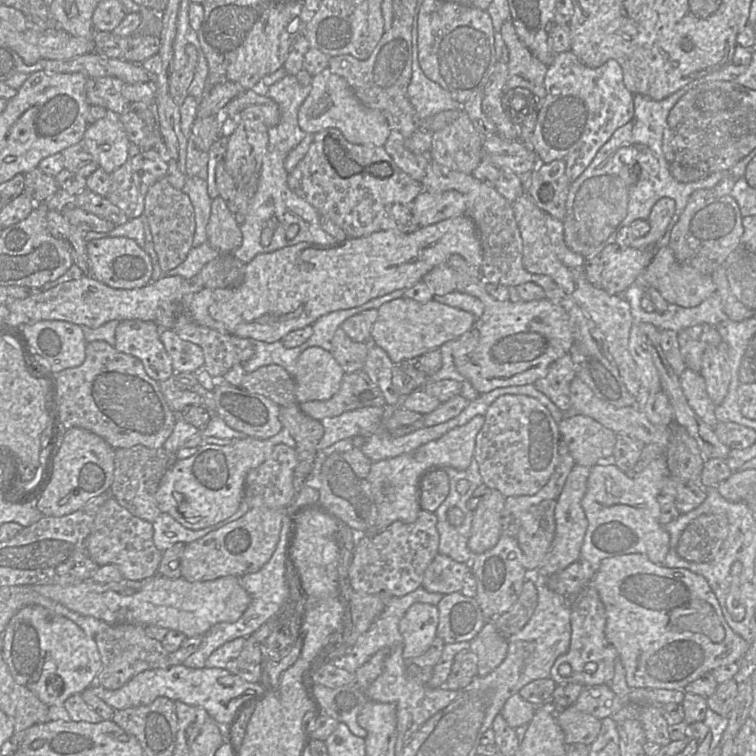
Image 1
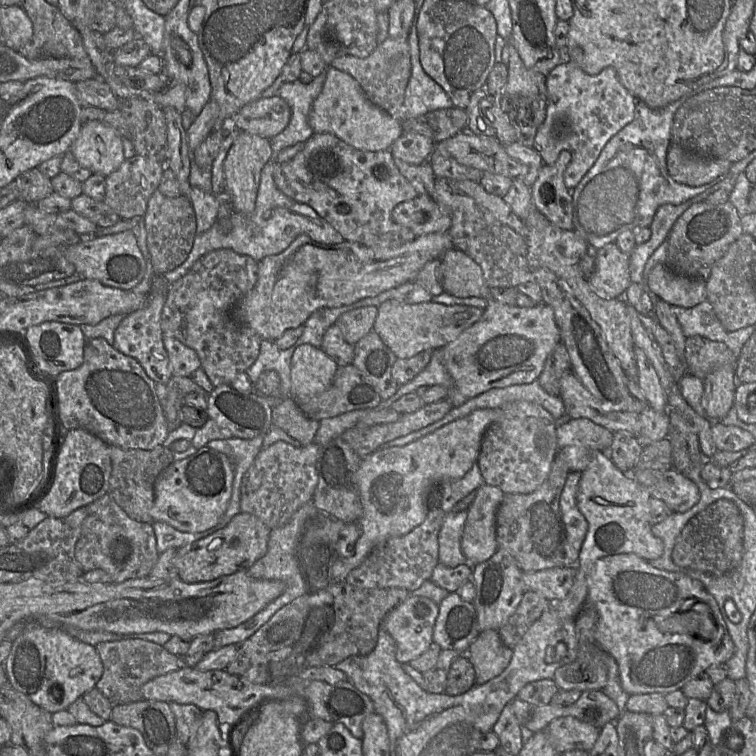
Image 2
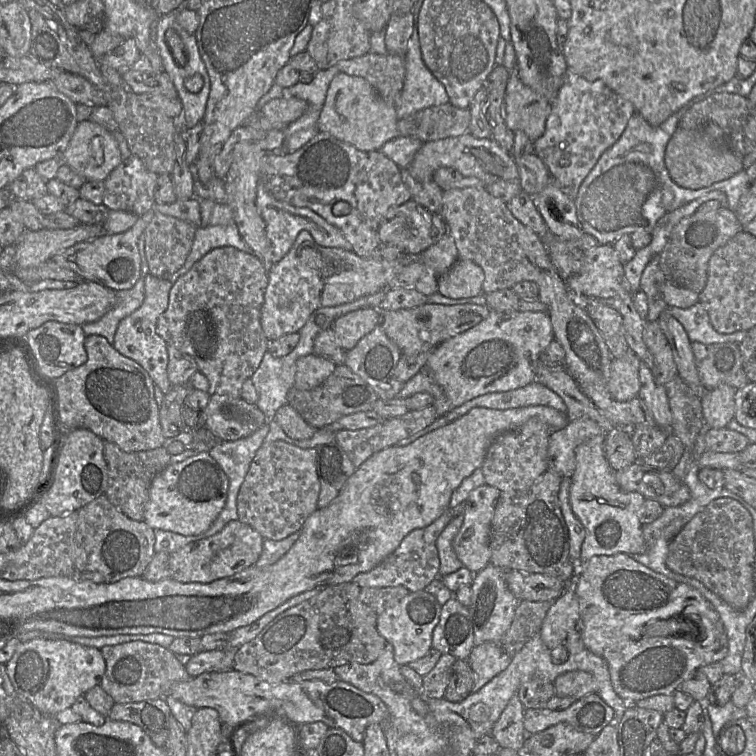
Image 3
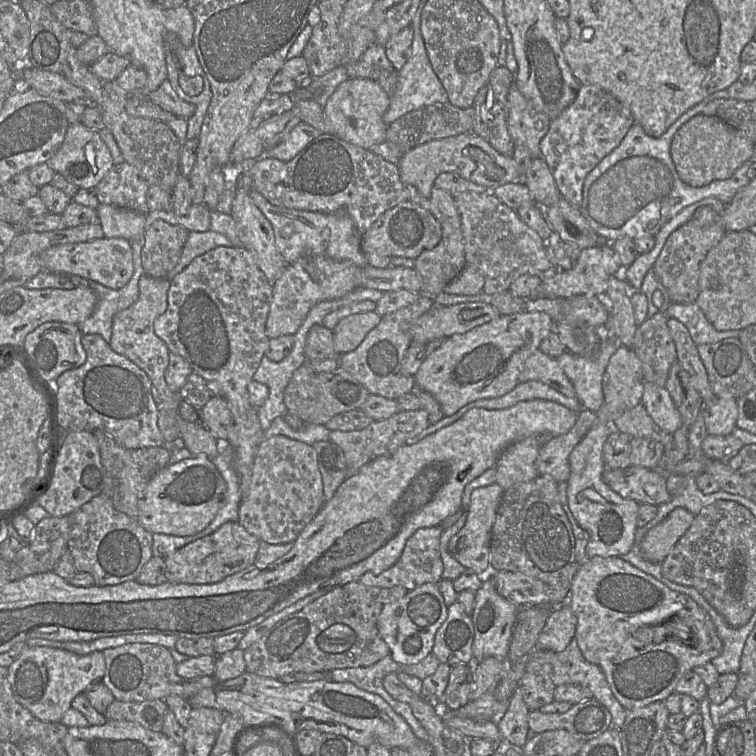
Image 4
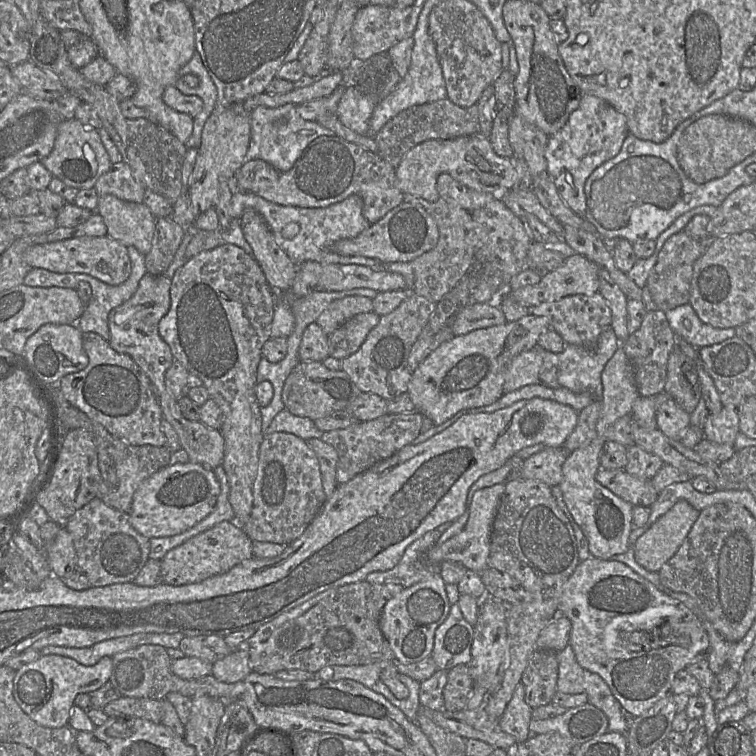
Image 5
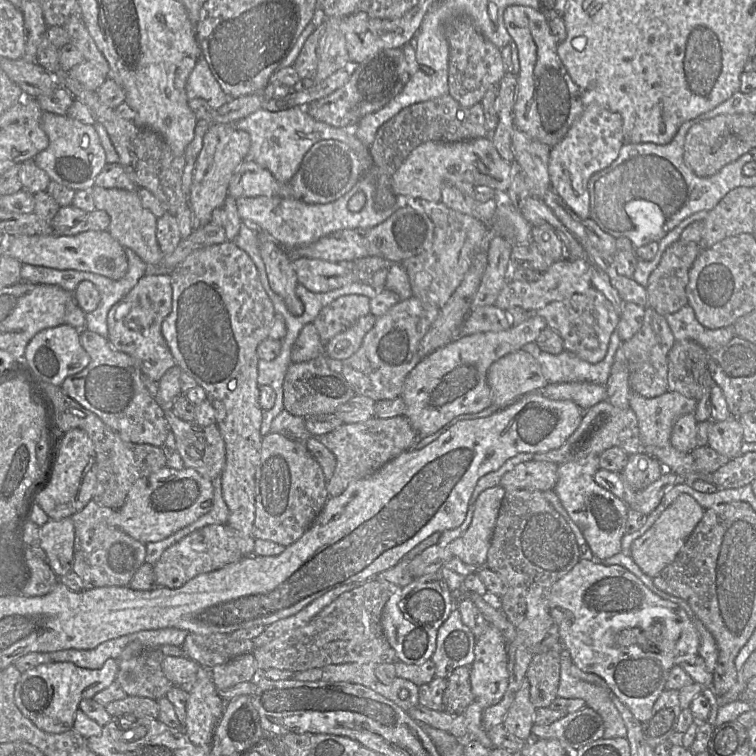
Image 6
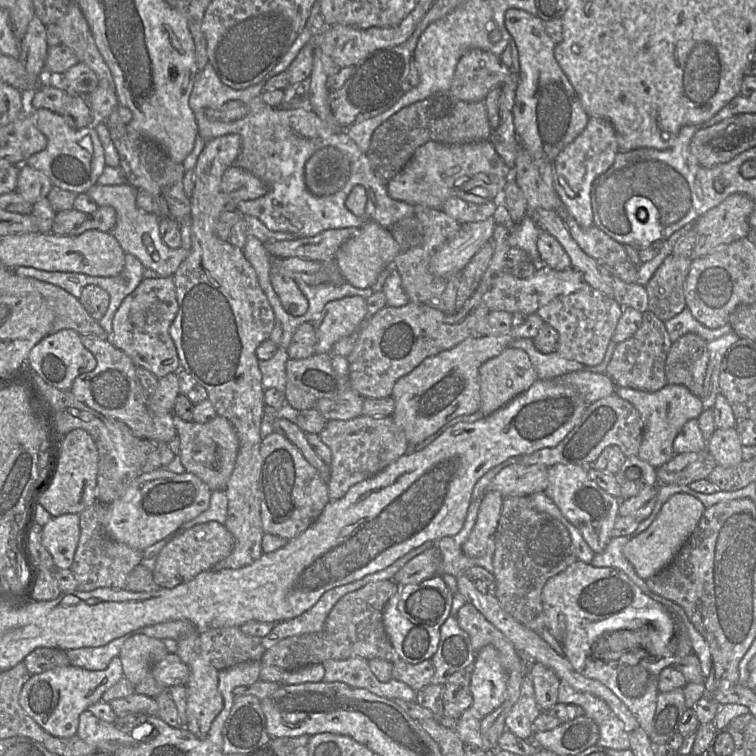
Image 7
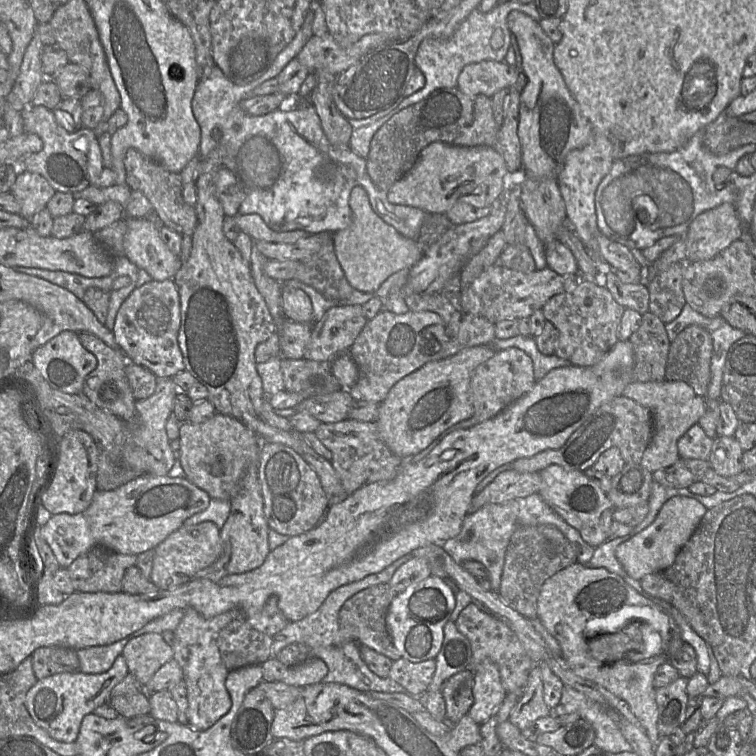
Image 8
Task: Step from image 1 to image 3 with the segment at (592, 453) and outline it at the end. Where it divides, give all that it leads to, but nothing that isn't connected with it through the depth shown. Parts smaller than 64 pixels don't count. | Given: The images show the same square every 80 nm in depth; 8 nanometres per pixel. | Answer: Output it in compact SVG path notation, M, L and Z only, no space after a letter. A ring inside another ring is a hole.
M588 417L569 421L564 428L552 430L548 446L548 469L557 472L563 478L572 478L576 469L575 448L584 441L598 435L605 435L606 437L606 431Z

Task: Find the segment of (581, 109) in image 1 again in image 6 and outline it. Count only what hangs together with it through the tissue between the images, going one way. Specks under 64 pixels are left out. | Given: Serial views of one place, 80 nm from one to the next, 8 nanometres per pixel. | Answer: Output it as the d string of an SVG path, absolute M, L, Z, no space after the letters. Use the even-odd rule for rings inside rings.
M598 104L584 107L581 115L574 121L565 136L550 149L548 172L551 187L580 218L589 218L588 181L591 176L608 167L619 155L624 144L623 121L620 114Z

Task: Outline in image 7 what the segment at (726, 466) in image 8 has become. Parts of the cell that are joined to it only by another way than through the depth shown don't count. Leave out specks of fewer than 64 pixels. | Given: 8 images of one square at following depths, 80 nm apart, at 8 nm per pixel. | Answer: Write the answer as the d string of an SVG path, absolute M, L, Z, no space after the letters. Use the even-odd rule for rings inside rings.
M735 426L716 429L707 441L707 450L718 466L732 467L742 461L742 447Z

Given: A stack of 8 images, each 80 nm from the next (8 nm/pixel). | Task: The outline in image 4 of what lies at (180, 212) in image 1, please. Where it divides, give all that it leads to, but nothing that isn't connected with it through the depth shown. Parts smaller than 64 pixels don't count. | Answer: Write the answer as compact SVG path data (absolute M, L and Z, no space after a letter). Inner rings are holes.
M155 220L149 225L142 239L141 258L145 273L153 278L166 278L179 262L189 232L164 220Z

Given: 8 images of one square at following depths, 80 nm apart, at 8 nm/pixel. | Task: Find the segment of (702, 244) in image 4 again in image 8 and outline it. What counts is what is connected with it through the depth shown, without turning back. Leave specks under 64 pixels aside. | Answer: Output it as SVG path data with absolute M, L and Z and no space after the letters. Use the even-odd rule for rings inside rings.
M676 263L646 283L649 311L667 324L681 313L686 304L682 280L686 263Z

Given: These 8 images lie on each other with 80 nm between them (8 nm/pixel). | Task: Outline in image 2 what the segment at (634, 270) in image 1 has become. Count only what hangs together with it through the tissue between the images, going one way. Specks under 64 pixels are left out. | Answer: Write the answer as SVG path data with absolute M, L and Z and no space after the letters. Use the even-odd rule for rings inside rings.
M615 242L592 252L595 257L595 271L588 278L590 287L603 299L622 298L631 284L630 255L622 252Z

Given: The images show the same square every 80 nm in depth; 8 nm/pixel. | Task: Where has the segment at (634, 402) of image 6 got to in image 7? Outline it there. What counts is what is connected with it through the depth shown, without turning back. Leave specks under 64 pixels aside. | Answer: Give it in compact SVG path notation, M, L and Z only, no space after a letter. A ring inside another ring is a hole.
M667 384L655 392L617 387L616 395L631 403L643 421L643 439L638 457L655 468L668 463L674 456L673 441L686 422L697 419L704 410L699 397L693 395L685 386Z

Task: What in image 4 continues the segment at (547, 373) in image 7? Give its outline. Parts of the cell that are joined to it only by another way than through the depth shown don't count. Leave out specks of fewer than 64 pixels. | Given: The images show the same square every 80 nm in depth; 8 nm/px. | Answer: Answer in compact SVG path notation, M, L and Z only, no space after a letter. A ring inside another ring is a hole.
M601 331L601 339L596 353L591 356L575 355L567 350L559 355L556 360L573 384L576 392L576 398L584 409L597 412L603 404L602 377L608 365L611 356L620 346L618 340L613 336L603 336Z

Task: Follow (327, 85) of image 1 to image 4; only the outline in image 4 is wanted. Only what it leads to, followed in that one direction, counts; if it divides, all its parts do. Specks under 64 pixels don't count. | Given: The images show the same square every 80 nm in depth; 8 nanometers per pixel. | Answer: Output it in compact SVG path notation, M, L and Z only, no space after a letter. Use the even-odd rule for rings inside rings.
M349 78L328 98L324 115L333 135L353 145L370 149L386 139L387 125L383 115L389 104L389 96L377 82L365 78Z

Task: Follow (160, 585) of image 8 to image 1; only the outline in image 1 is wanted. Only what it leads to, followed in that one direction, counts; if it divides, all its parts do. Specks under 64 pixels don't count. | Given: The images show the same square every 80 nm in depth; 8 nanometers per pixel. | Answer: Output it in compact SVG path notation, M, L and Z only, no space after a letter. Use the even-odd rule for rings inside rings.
M252 508L241 518L186 544L181 556L181 577L189 582L203 582L258 572L276 550L286 514L287 508Z

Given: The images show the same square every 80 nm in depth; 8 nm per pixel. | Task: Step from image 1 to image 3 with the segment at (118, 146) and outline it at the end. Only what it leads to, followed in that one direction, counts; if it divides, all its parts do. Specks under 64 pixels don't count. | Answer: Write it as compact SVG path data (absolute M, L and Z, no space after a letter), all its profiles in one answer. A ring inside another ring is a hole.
M90 120L78 122L59 159L86 181L104 181L123 161L113 134Z

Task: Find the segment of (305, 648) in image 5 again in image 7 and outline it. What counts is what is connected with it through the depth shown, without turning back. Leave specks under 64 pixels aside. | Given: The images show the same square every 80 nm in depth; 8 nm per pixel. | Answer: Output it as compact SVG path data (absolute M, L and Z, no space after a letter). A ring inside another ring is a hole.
M393 579L380 580L345 594L331 609L321 631L279 640L265 651L259 662L261 665L276 666L286 671L310 664L322 664L329 659L344 660L351 657L397 662L400 657L385 631L383 613L389 599L400 590L400 587Z

